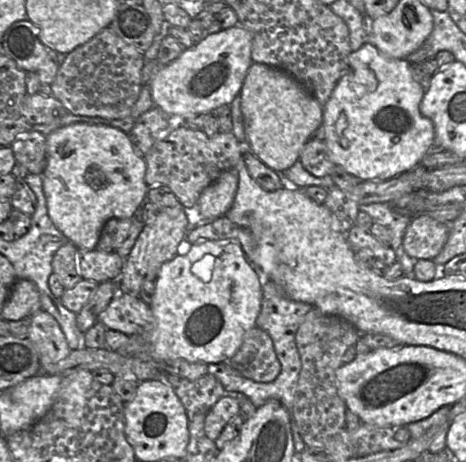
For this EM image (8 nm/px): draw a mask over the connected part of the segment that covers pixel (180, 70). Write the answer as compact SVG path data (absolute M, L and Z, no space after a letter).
M237 24L236 26L210 34L190 48L183 49L175 60L167 65L156 66L156 71L150 79L149 87L155 107L160 108L172 119L179 121L191 115L213 113L222 105L229 105L241 91L245 76L252 64L252 35L249 30Z

